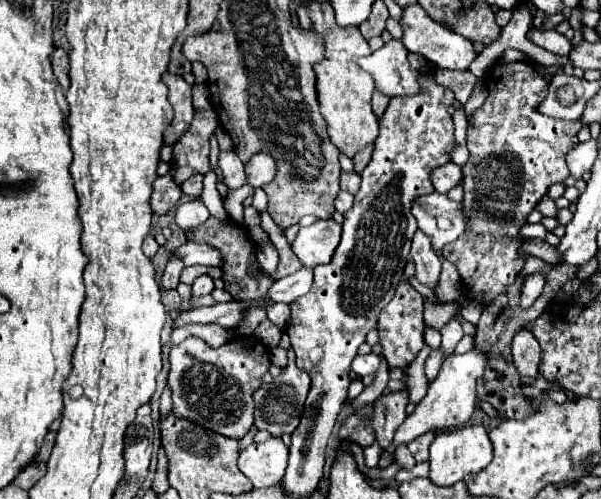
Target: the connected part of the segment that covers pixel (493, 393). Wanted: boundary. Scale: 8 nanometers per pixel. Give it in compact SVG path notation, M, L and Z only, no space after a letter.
M560 269L560 273L556 271L546 271L546 277L548 277L548 283L544 287L544 293L542 297L530 307L530 309L520 309L520 285L522 285L522 273L518 273L516 281L506 289L504 295L496 297L492 303L488 303L482 311L482 317L478 321L478 333L476 333L476 347L482 349L482 351L488 351L490 353L490 363L488 363L488 369L484 373L484 377L478 381L478 399L480 401L486 401L490 403L496 411L500 411L502 417L508 417L508 419L524 419L528 417L528 413L532 413L530 405L528 405L528 397L520 391L520 377L518 377L518 371L512 363L512 337L524 329L530 321L536 321L544 309L552 303L554 295L562 289L562 285L574 277L578 271L576 269Z

